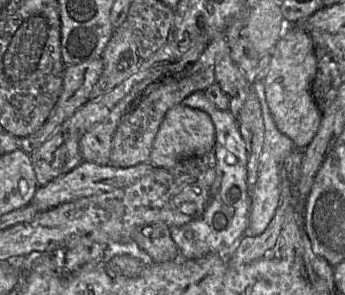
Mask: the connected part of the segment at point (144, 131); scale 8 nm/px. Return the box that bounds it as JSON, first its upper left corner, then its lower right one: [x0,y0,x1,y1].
[107,68,215,167]

